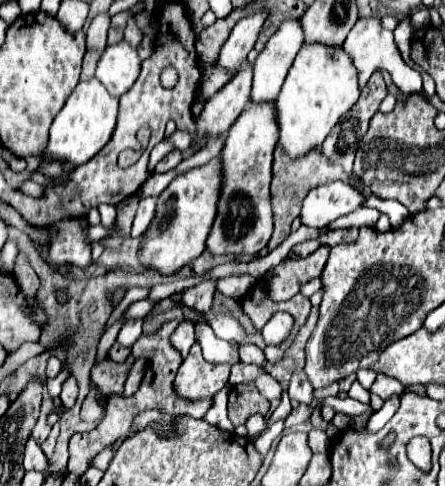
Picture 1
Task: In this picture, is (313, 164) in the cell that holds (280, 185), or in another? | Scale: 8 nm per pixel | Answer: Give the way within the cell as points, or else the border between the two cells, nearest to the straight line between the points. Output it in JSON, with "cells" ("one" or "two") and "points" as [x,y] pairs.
{"cells":"one","points":[[295,179]]}

